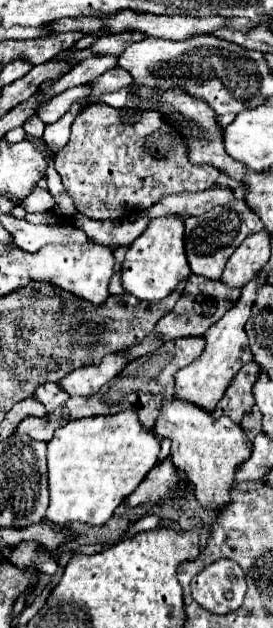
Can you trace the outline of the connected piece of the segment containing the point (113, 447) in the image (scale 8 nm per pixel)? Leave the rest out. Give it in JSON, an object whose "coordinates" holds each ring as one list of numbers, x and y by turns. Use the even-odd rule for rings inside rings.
{"coordinates":[[135,410,79,418,61,426,47,444,51,492,47,520,53,524,85,522,103,526,121,500,131,494,159,462,161,440,151,430,143,428]]}

